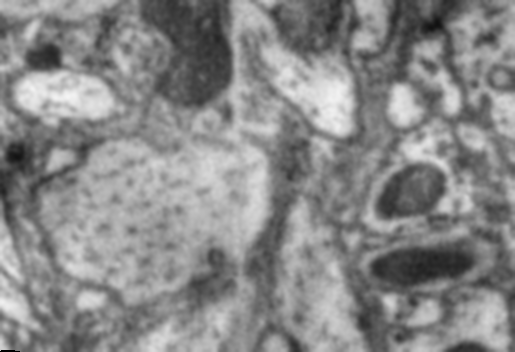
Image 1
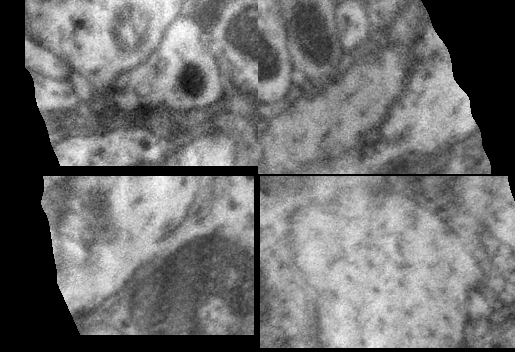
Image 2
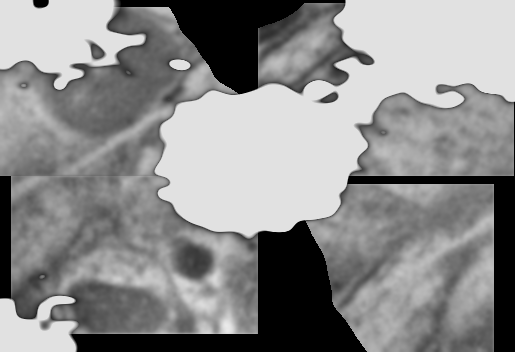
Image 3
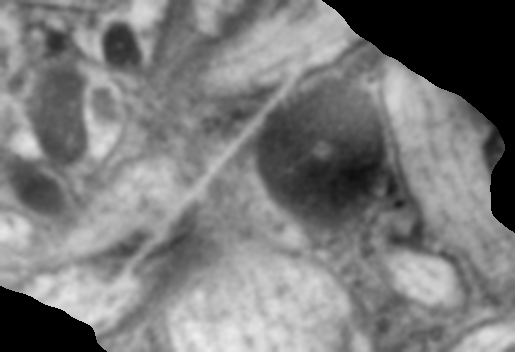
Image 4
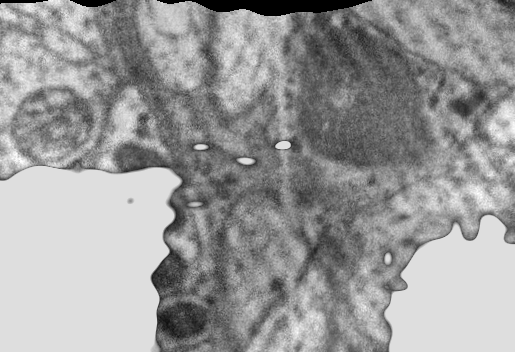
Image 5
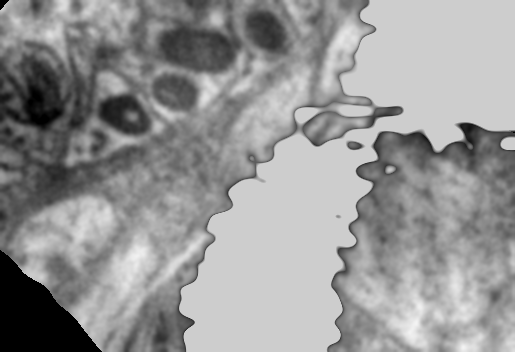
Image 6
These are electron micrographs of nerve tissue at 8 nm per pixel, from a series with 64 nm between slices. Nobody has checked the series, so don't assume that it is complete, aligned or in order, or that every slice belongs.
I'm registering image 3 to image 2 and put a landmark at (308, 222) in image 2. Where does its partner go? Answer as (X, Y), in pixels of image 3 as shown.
(22, 172)

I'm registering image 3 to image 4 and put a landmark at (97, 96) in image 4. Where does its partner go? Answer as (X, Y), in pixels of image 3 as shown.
(136, 275)

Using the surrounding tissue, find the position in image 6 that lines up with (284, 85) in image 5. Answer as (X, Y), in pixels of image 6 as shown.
(176, 270)

